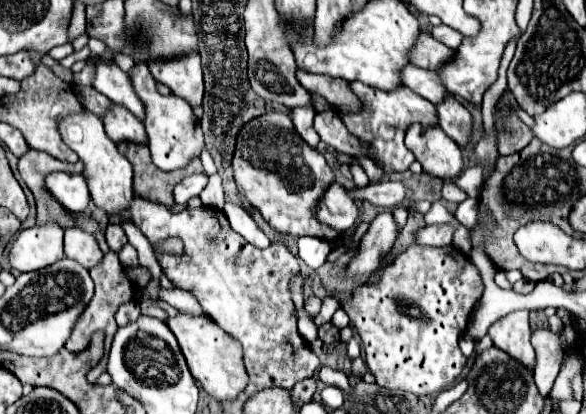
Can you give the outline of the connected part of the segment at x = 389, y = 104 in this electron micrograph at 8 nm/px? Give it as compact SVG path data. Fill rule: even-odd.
M359 81L349 83L351 91L355 95L361 95L361 103L365 105L357 113L341 113L341 119L351 135L355 135L363 145L369 149L369 157L375 161L377 167L381 167L385 173L399 173L407 171L409 165L415 161L413 153L403 145L405 131L411 123L423 123L423 125L437 125L435 107L415 91L411 91L405 85L395 87L395 91L379 91L375 87L363 85Z

